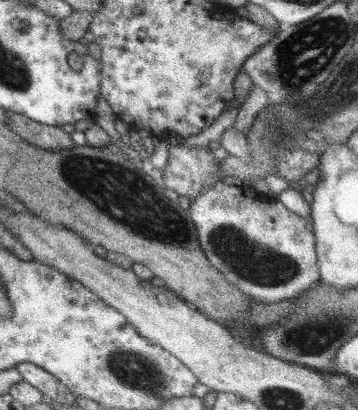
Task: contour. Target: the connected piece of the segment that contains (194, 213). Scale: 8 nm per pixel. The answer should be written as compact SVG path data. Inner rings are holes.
M221 180L200 192L189 207L191 223L196 228L198 244L211 267L254 301L273 304L291 300L319 281L315 239L310 219L302 219L286 209L271 195L262 194L248 185L225 185Z

